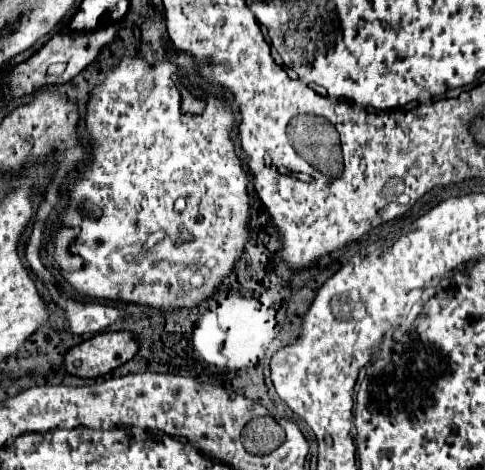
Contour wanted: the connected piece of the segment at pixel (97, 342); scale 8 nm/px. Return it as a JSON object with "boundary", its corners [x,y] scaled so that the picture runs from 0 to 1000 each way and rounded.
{"boundary":[[[270,704],[204,709],[134,755],[134,785],[159,802],[204,802],[262,772],[287,747],[287,726]]]}

